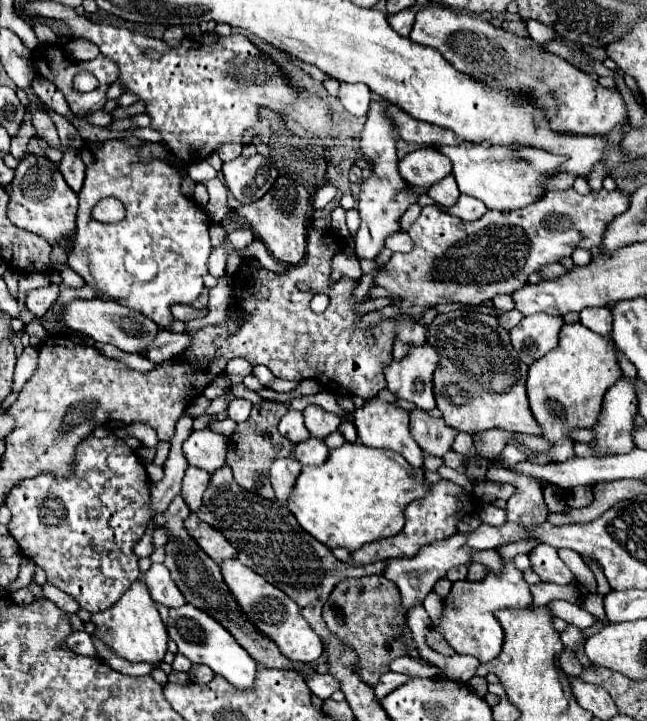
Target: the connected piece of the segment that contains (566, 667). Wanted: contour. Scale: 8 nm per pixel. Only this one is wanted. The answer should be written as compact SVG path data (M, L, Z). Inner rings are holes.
M567 650L561 652L559 664L561 664L561 670L563 670L565 674L569 674L569 676L577 676L577 674L581 674L581 670L583 670L583 666L579 664L579 660L577 660L571 652L567 652Z

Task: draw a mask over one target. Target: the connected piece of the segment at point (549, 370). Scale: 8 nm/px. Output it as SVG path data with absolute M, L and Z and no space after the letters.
M579 322L565 324L559 334L559 346L555 350L551 350L549 354L545 354L539 362L531 364L529 378L527 378L527 398L529 398L533 416L535 416L537 424L541 426L541 436L553 444L549 450L543 452L545 456L549 456L551 462L557 464L557 462L563 462L563 460L569 460L575 456L573 438L569 438L569 432L577 430L577 428L593 428L597 424L603 396L619 378L621 378L621 368L617 364L617 358L613 354L613 344L609 342L609 338L587 330Z

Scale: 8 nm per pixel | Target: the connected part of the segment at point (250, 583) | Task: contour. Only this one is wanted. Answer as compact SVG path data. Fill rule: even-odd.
M227 560L227 562L223 562L221 564L221 572L223 572L223 578L225 578L229 590L237 598L239 606L243 608L243 612L247 614L247 618L263 634L267 634L269 638L273 638L277 642L279 650L289 660L315 664L315 660L321 658L321 654L323 654L323 642L313 632L313 628L307 624L307 620L301 616L297 604L291 598L287 598L279 588L275 588L273 584L269 584L263 576L259 576L251 568L243 566L239 560Z

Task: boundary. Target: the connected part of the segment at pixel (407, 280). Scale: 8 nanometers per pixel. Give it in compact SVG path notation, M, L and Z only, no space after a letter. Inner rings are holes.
M571 188L547 192L535 204L519 210L487 210L475 222L459 220L437 206L423 206L409 230L413 250L407 254L395 252L371 282L371 286L381 286L399 298L389 298L391 306L403 312L403 318L393 318L397 332L393 358L401 360L415 346L425 344L425 310L449 302L483 304L499 294L517 292L527 284L531 272L571 256L581 242L587 242L589 250L597 248L605 226L627 208L629 196L625 192L601 190L581 196Z

